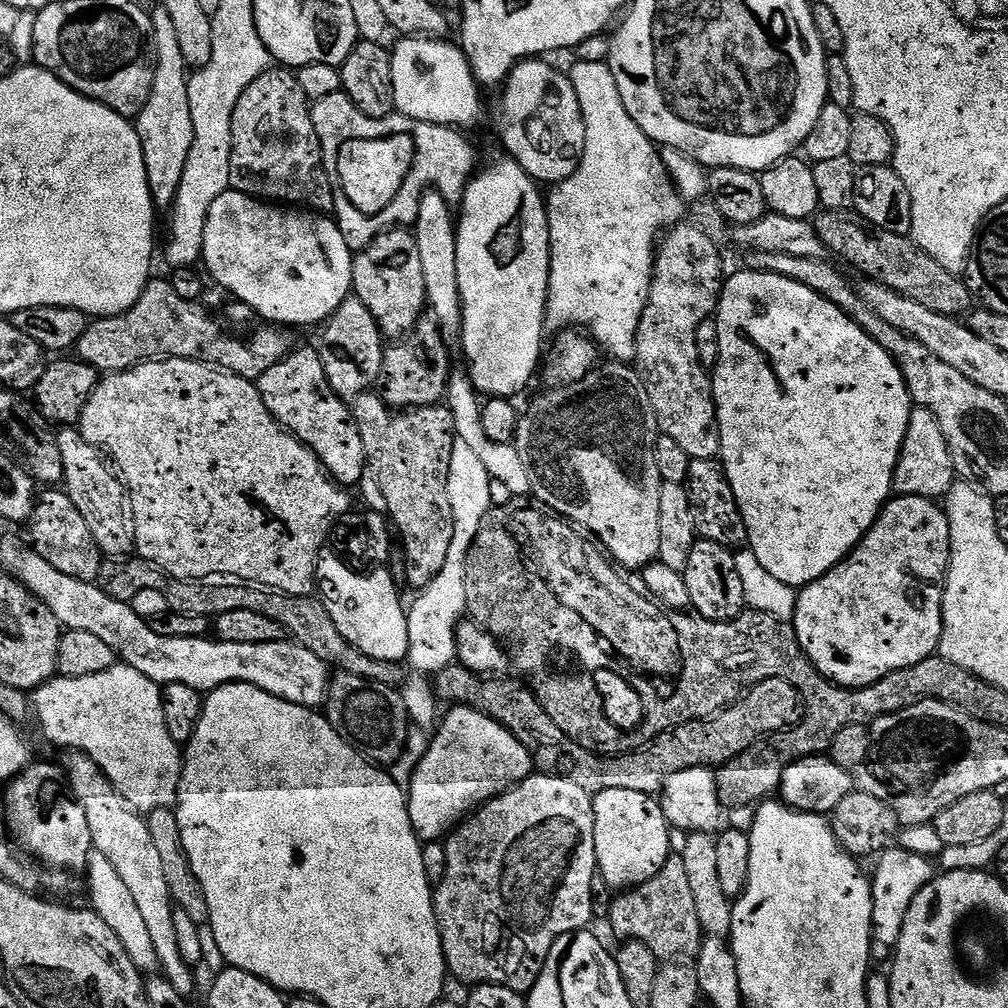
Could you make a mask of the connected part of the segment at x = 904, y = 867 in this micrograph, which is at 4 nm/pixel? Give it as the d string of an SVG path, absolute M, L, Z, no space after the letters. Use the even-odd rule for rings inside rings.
M890 846L879 855L875 874L872 874L872 935L873 941L893 949L901 937L906 912L918 891L936 876L935 865L925 856L912 854L899 846ZM933 864L933 866L931 865Z

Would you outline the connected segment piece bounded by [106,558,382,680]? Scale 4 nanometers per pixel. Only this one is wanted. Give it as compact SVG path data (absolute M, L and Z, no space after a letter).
M139 558L120 562L115 566L117 568L108 576L106 591L110 598L123 604L131 604L134 594L138 594L138 590L162 590L168 599L169 609L178 616L215 618L230 610L250 610L254 614L260 614L278 622L295 643L301 644L325 662L330 661L334 666L336 664L342 667L339 669L349 675L364 676L368 672L370 676L368 678L375 680L374 678L378 677L382 671L381 665L377 661L368 661L367 657L361 656L359 652L353 650L351 645L337 634L337 627L334 626L323 601L315 597L289 596L275 590L265 590L263 587L253 586L247 582L185 582L169 579L161 573L160 569L152 567L147 560Z

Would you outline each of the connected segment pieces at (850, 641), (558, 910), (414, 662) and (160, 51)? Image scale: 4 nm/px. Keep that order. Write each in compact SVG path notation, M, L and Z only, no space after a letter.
M896 496L889 499L880 512L880 517L870 526L870 530L856 543L856 549L840 564L835 564L822 578L810 582L799 589L796 597L796 612L790 621L796 634L800 648L808 656L820 675L837 684L840 688L869 688L874 682L886 678L886 674L902 670L906 666L914 666L926 658L937 655L942 626L944 625L944 582L948 579L948 563L950 562L950 526L948 516L936 500L927 500L921 496Z
M533 774L526 777L516 787L480 805L447 837L449 840L444 848L444 877L441 878L440 885L438 883L435 885L434 903L436 924L440 928L440 946L444 949L446 968L451 975L453 972L462 983L468 984L467 986L497 984L514 992L527 994L538 982L540 971L544 969L544 963L554 942L558 942L558 938L572 936L589 927L588 923L592 920L592 883L597 883L598 880L592 798L593 793L587 792L576 782L557 776Z
M453 439L450 454L450 478L448 479L448 497L450 510L456 523L454 538L446 554L446 566L430 583L423 585L420 597L407 609L408 618L408 655L406 664L416 672L437 674L450 667L457 659L456 630L465 615L466 586L464 585L464 563L468 557L474 538L480 533L480 524L489 519L493 511L490 502L490 484L493 478L482 466L482 458L466 446L466 442Z
M158 6L154 10L150 14L152 41L156 50L154 85L146 106L135 117L134 123L142 145L152 203L157 211L166 212L171 209L182 182L182 173L194 144L194 124L190 113L188 67L179 48L174 22L164 8Z

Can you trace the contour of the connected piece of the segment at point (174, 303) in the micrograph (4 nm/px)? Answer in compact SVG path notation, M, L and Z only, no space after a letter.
M149 279L144 292L138 298L138 302L130 310L126 310L117 316L101 316L89 323L86 334L77 342L74 349L79 359L85 360L90 366L94 366L101 374L113 372L125 372L134 366L138 366L145 360L199 360L202 364L213 365L223 371L232 372L235 376L241 376L250 381L257 381L270 366L274 366L279 360L284 360L289 352L293 351L291 331L280 326L260 326L249 340L239 340L236 336L227 336L220 329L220 324L203 308L203 303L193 302L186 298L178 298L174 294L174 286L171 279Z

